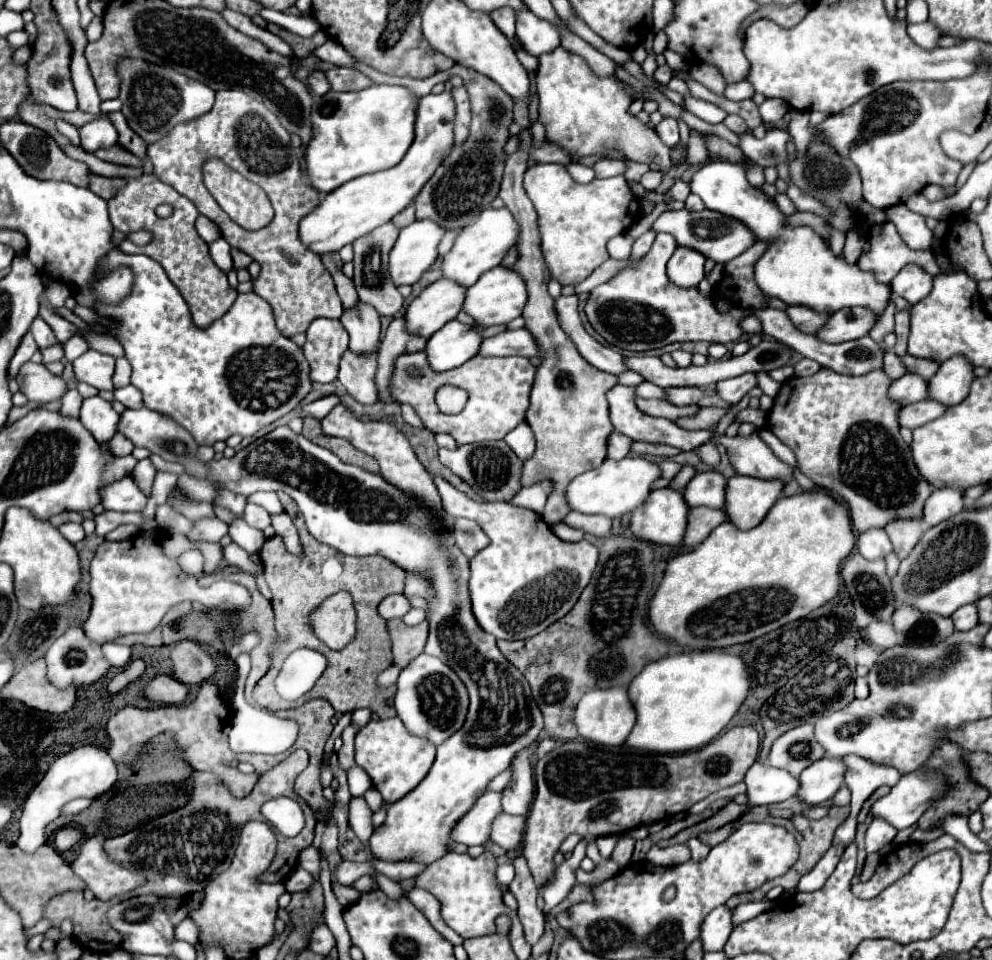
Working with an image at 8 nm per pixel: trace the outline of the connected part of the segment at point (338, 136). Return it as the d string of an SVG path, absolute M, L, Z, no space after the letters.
M372 84L360 92L328 92L326 96L314 96L314 104L310 110L312 120L312 138L304 148L304 162L306 162L306 176L304 182L320 194L328 194L342 186L344 182L372 174L378 170L386 170L396 166L406 150L414 140L414 108L416 96L410 94L402 86L388 86L388 84Z

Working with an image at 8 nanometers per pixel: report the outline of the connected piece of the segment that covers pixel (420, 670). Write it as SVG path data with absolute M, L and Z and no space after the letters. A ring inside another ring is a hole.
M430 654L416 656L398 676L398 692L394 698L398 718L414 736L422 736L440 746L464 724L468 712L468 692L456 672L440 658Z

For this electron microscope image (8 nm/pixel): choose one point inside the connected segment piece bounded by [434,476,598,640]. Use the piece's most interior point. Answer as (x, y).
(526, 578)

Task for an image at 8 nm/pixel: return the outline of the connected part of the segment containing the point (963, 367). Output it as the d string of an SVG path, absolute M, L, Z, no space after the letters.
M954 356L942 362L934 378L928 380L928 398L934 398L948 408L956 406L966 398L972 380L972 364L964 356Z

